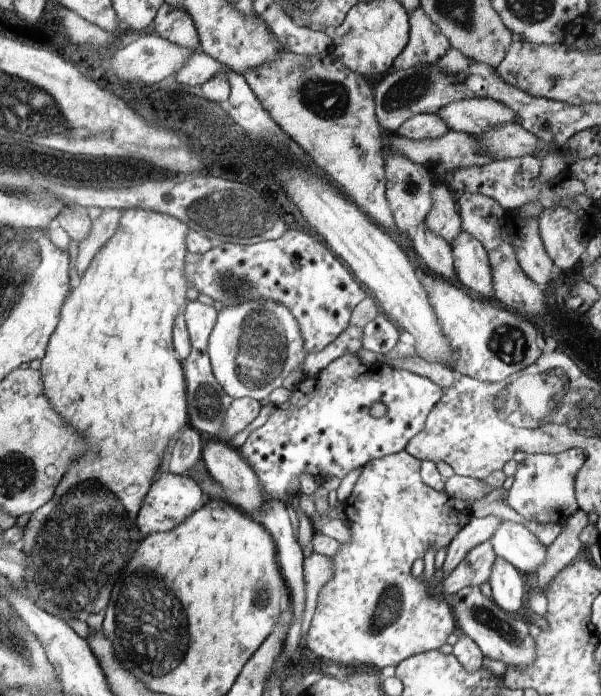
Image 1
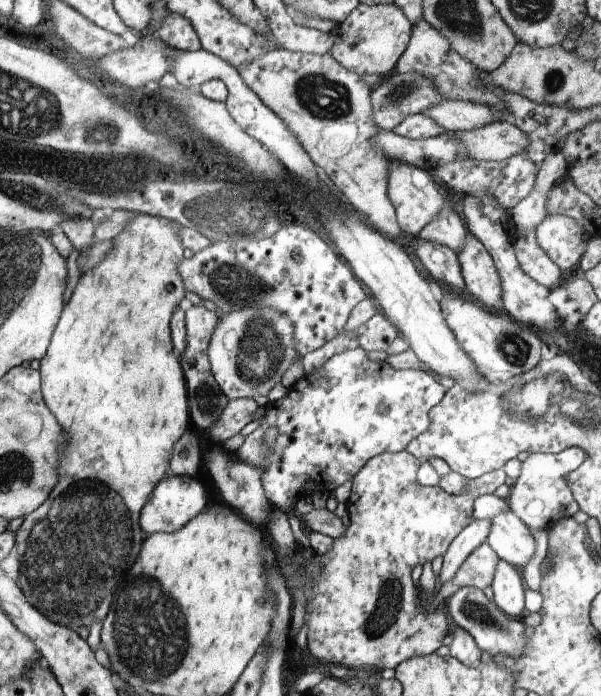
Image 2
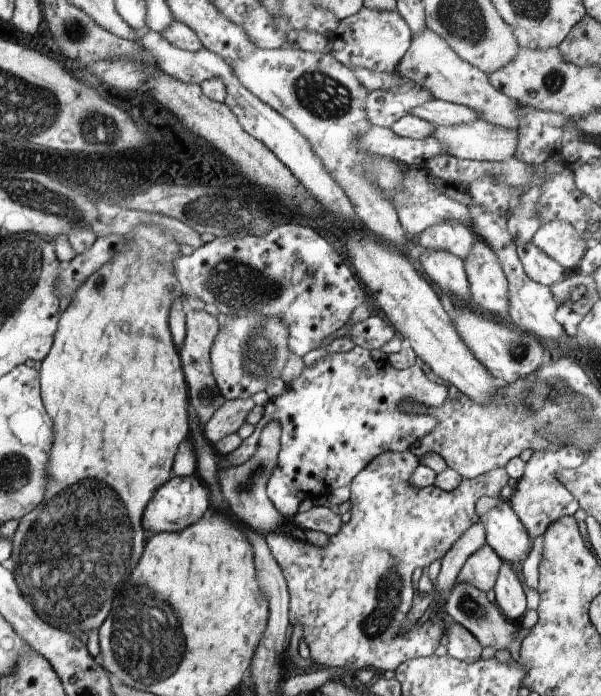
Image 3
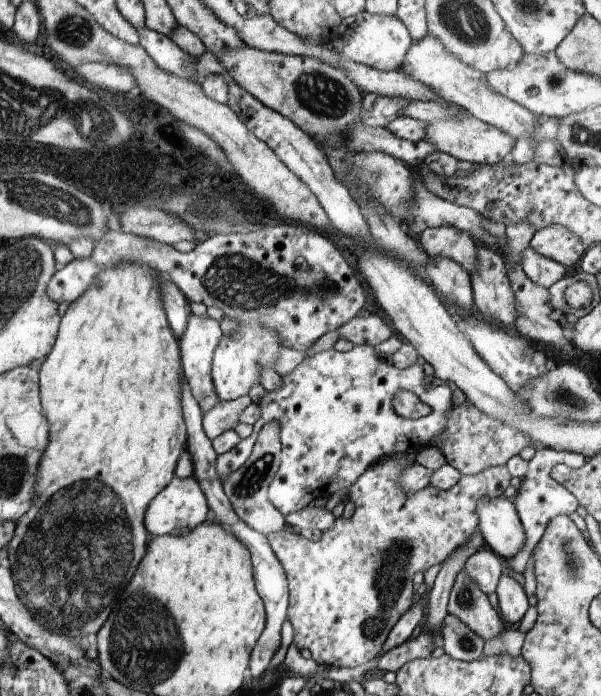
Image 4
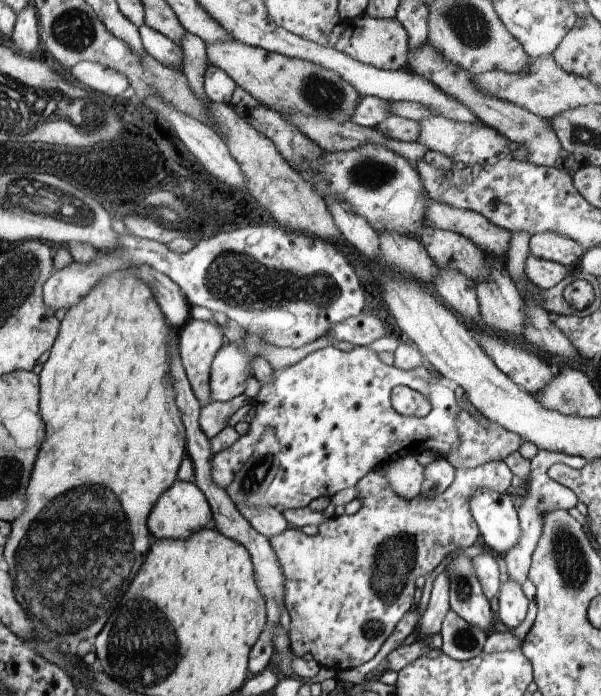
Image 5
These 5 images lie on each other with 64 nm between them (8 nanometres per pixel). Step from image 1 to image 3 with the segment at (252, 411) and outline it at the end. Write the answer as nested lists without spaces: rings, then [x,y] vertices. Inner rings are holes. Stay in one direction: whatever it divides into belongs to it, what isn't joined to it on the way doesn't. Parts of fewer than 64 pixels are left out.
[[[247,398],[246,400],[229,400],[222,404],[221,408],[214,412],[214,415],[206,424],[204,424],[203,434],[210,442],[218,442],[228,434],[238,432],[238,429],[244,422],[248,412],[254,408],[254,401]]]

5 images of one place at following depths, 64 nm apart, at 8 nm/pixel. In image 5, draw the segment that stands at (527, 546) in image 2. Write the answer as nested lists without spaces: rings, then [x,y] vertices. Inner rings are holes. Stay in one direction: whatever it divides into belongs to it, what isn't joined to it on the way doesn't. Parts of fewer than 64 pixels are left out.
[[[481,489],[470,504],[487,550],[504,556],[521,540],[521,524],[508,493]]]

